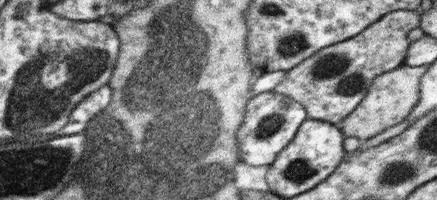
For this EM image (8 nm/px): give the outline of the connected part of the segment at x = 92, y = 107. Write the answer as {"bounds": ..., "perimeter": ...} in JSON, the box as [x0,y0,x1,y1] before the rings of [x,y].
{"bounds":[63,85,112,134],"perimeter":[[[104,85],[99,91],[88,95],[82,103],[73,110],[70,126],[66,126],[63,132],[78,134],[88,130],[88,124],[100,114],[110,109],[112,93],[109,85]]]}

